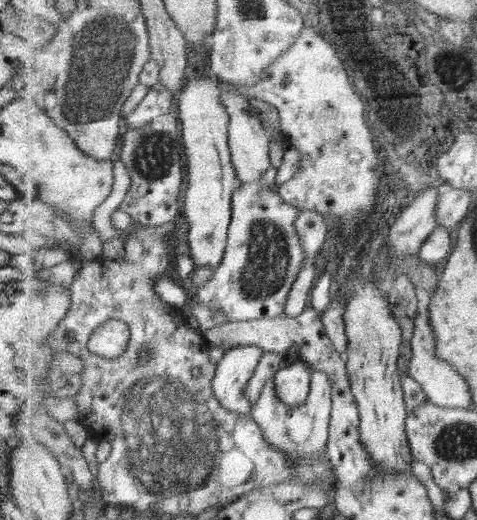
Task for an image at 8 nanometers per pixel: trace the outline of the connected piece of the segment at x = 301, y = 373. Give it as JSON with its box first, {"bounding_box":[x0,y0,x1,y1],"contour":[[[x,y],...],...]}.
{"bounding_box":[275,360,314,407],"contour":[[[303,360],[280,369],[275,376],[277,395],[289,407],[303,405],[311,393],[314,370]]]}

